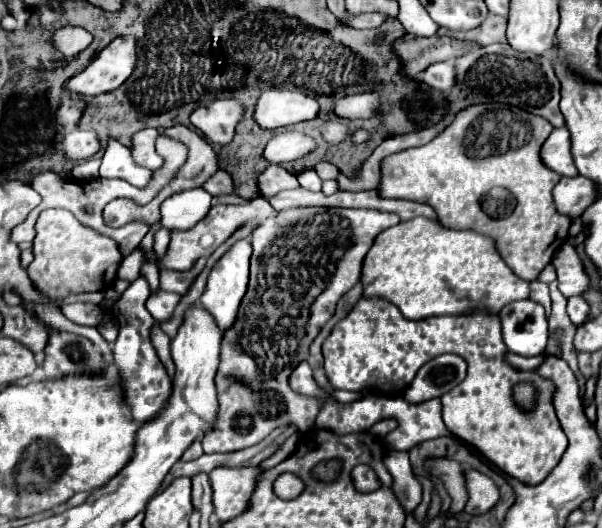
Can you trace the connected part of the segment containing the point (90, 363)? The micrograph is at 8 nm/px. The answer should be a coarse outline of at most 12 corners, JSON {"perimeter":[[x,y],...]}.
{"perimeter":[[50,334],[46,380],[102,376],[110,364],[88,338]]}

